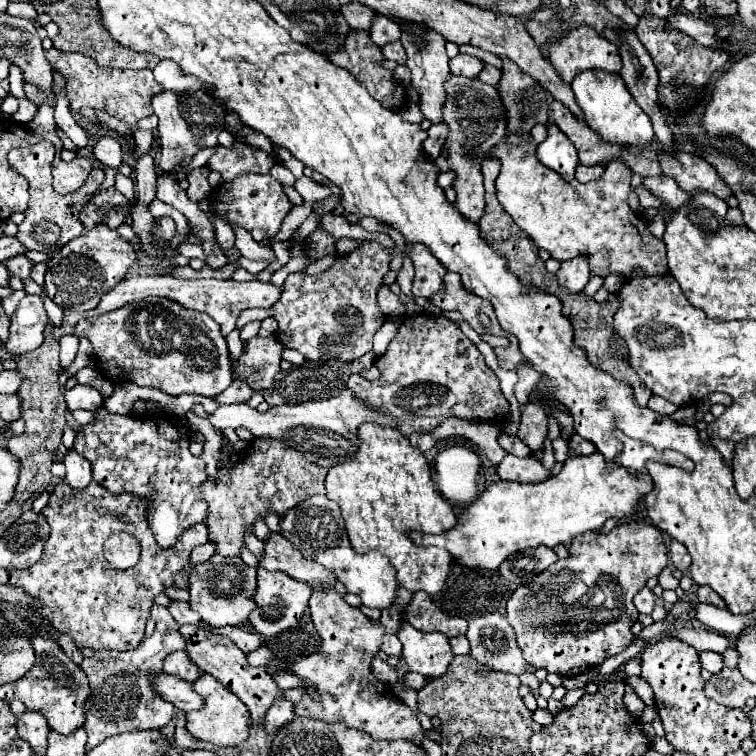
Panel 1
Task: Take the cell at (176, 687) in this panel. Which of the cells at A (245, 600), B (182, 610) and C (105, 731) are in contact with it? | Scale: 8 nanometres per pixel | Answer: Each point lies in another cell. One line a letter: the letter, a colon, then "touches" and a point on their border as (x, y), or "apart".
A: apart
B: apart
C: touches (161, 693)

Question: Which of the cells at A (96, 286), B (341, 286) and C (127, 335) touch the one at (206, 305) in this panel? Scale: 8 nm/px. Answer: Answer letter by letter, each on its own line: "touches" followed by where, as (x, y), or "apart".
A: touches (110, 290)
B: touches (260, 307)
C: touches (170, 300)

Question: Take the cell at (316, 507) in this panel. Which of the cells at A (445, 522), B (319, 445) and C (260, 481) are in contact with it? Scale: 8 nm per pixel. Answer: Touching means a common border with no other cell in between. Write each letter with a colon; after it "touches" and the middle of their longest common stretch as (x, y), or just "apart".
A: touches (352, 545)
B: apart
C: touches (302, 502)

